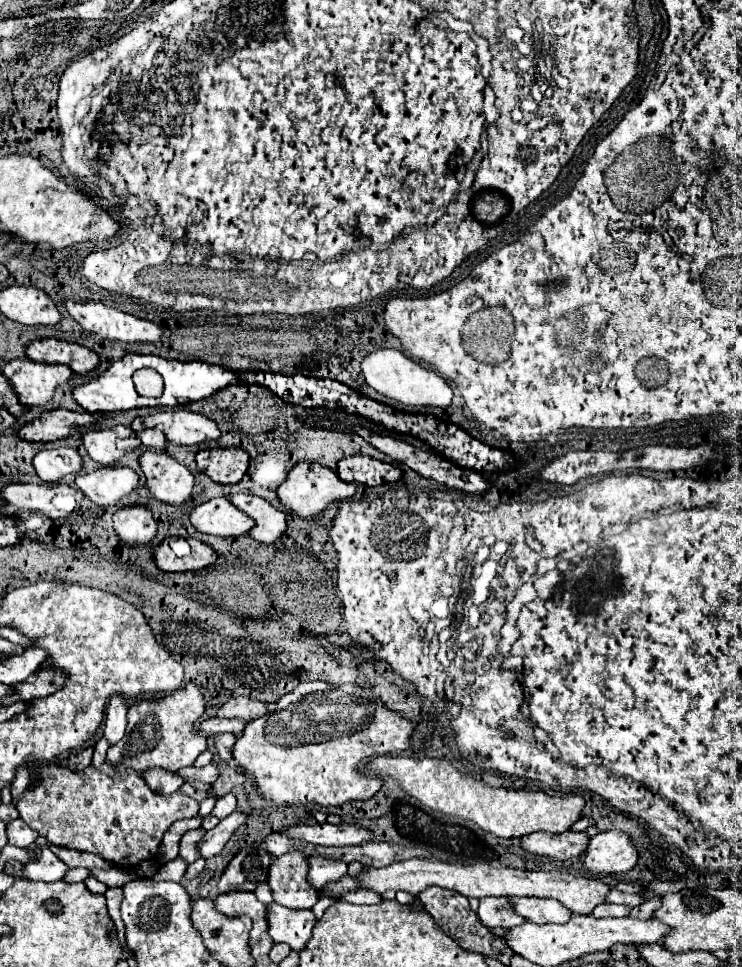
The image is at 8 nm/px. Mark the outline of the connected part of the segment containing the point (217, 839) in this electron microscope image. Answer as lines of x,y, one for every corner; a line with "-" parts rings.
234,810
228,818
220,820
220,824
216,828
208,830
206,836
202,838
202,842
198,844
202,858
212,858
212,856
220,854
222,848
224,848
224,844
230,840
230,836
236,832
236,828
240,824
244,824
244,822
246,822
246,814

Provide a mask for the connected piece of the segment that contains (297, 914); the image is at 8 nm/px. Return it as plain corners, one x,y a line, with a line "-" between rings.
276,902
268,904
268,926
274,942
286,942
292,950
302,950
312,936
316,918
310,910
292,910

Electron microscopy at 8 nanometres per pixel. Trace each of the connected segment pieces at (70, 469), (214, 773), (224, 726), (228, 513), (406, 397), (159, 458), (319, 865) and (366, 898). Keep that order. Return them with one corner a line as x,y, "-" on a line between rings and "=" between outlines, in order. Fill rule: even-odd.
56,448
38,452
32,464
44,482
58,482
68,474
80,474
82,458
72,448
=
212,760
210,764
206,764
206,766
202,766
202,768
194,768
194,766
190,766
190,768
182,768
182,770
178,770
180,772
180,776
184,778
184,780
200,780
200,782
204,782
204,784
212,784
212,782
216,782
216,778
218,778
218,774
220,774
220,770
218,770
218,764
=
210,718
210,720
204,720
200,724
200,730
208,736
212,734
218,734
218,732
234,732
236,736
244,730
244,724
240,720
224,720
224,718
=
212,498
198,504
190,512
190,522
196,530
214,536
242,536
254,526
250,516
224,498
=
384,348
368,354
362,364
362,374
368,386
376,386
374,390
380,392
382,396
396,400
406,406
436,406
436,408
446,408
452,402
452,388
446,384
442,376
438,376
434,370
426,370
420,366
420,362
404,356
400,350
=
148,450
140,456
140,468
146,476
148,490
158,500
178,506
184,504
186,498
190,498
194,476
184,464
176,462
172,456
=
312,856
310,858
310,882
316,884
318,890
322,890
324,884
340,880
346,874
346,864
344,860
332,860
332,858
322,858
322,856
=
356,890
356,892
350,892
346,894
342,900
346,902
352,902
352,904
378,904
382,902
382,898
370,890

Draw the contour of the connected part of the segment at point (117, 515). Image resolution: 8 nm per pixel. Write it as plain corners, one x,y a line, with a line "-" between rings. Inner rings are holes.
126,506
114,512
114,528
124,544
148,544
156,534
152,512
142,506

